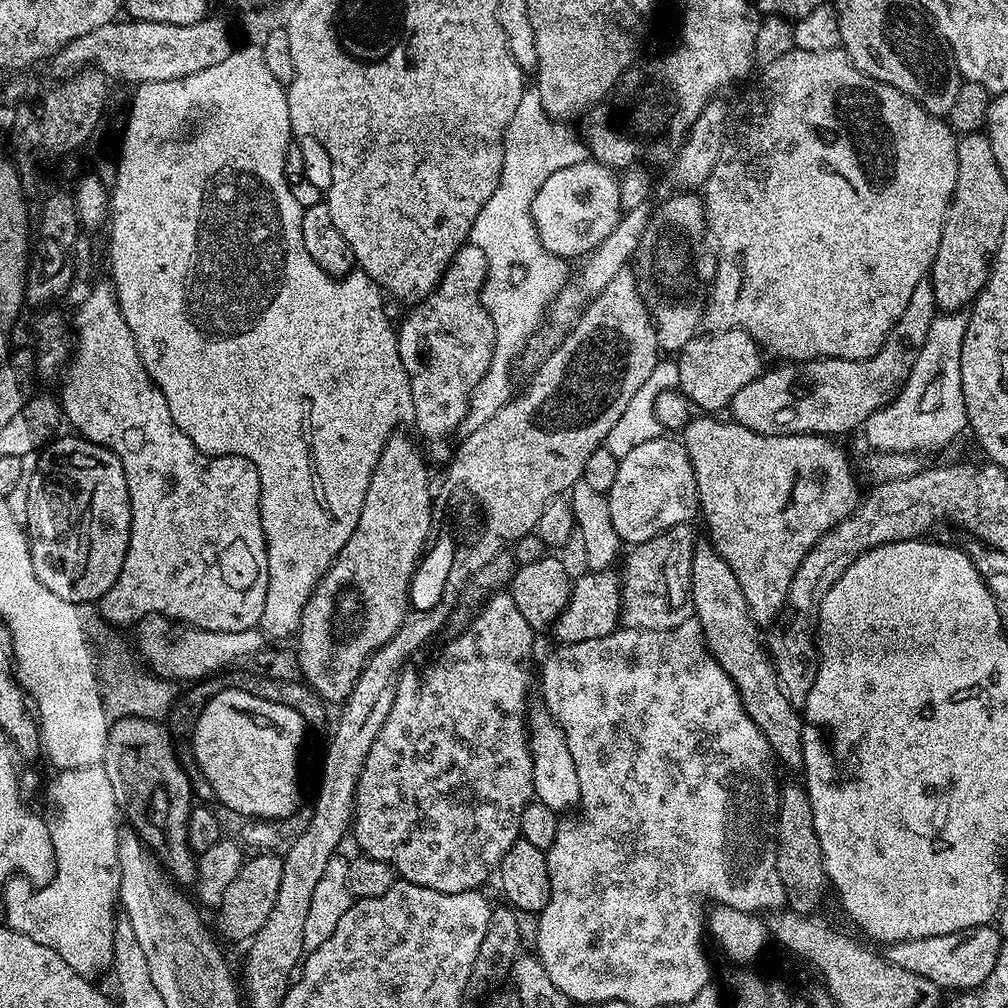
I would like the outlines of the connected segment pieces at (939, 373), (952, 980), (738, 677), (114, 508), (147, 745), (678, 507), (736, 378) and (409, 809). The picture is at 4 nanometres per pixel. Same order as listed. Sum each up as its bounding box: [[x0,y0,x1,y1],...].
[[862,312,968,454],[886,924,1001,990],[692,542,804,774],[23,435,132,594],[104,716,197,885],[606,434,698,546],[675,328,765,414],[354,590,533,894]]

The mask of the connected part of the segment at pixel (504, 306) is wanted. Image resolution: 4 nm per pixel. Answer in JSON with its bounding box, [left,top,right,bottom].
[466,87,590,429]

